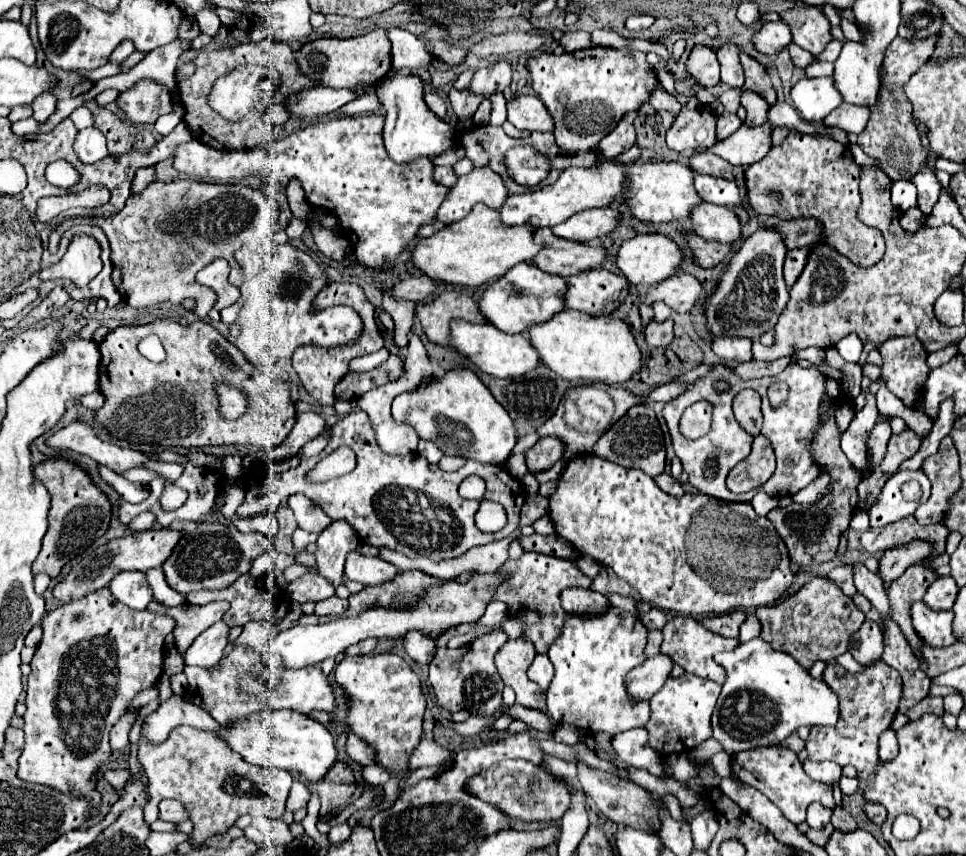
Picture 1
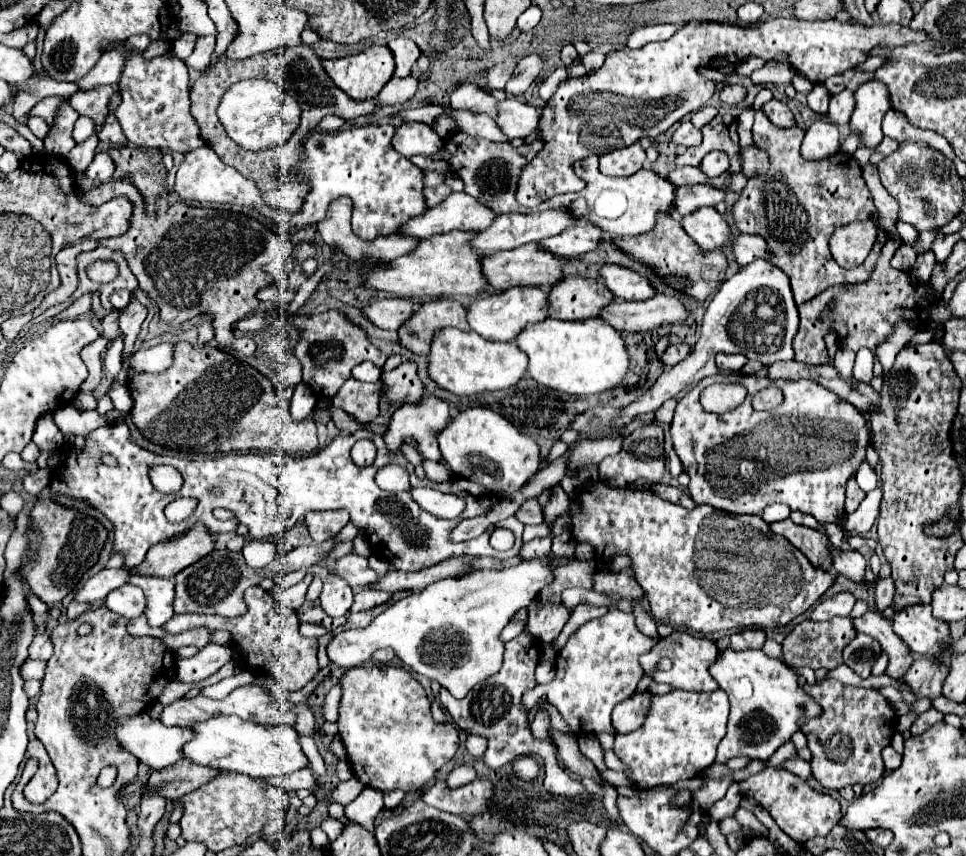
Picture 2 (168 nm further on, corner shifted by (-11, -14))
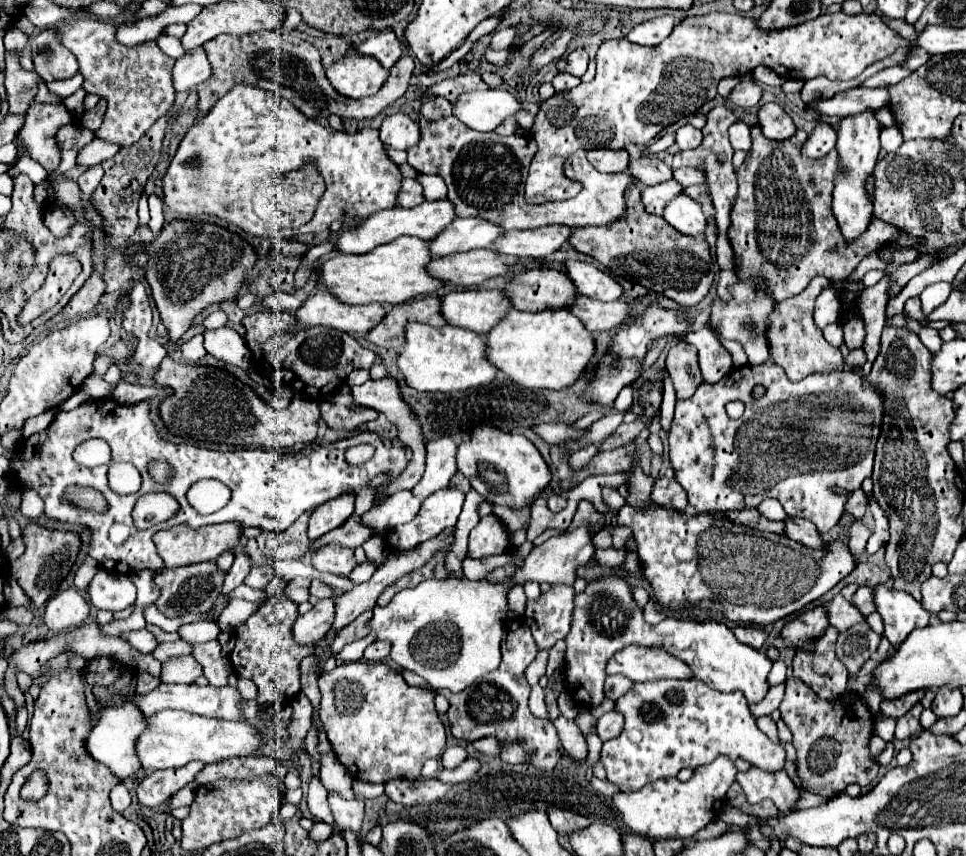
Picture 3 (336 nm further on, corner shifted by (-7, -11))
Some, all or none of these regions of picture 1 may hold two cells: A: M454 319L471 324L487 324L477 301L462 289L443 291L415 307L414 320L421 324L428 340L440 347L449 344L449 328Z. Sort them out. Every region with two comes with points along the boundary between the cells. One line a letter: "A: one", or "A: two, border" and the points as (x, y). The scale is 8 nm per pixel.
A: one

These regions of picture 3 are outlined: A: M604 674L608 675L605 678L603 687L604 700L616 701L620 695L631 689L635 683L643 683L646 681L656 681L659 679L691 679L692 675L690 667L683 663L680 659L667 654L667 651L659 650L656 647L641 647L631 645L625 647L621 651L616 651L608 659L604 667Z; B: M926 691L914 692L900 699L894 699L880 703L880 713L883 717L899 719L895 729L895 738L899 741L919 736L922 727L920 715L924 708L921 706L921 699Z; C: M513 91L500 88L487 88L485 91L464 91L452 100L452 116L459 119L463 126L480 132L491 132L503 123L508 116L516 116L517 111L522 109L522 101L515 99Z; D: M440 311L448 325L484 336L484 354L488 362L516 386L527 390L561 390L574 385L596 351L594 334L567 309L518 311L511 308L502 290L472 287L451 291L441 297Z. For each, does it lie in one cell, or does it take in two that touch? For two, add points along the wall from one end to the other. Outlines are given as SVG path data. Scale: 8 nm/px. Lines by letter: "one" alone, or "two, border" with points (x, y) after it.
A: two, border (608, 676), (620, 673), (634, 683)
B: two, border (919, 702), (917, 701), (898, 718)
C: one
D: two, border (511, 309), (497, 322), (483, 335)

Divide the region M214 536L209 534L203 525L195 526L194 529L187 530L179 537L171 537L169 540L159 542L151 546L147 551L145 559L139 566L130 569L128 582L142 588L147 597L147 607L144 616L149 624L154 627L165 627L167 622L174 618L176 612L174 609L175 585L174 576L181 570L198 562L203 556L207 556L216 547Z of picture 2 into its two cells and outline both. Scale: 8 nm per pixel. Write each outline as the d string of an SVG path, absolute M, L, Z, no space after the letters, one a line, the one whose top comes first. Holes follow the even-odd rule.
M198 525L179 537L151 546L143 562L129 571L140 576L174 579L181 570L213 551L215 543L214 536Z
M130 573L128 582L142 588L147 597L144 616L154 627L165 627L174 618L174 579L140 576Z

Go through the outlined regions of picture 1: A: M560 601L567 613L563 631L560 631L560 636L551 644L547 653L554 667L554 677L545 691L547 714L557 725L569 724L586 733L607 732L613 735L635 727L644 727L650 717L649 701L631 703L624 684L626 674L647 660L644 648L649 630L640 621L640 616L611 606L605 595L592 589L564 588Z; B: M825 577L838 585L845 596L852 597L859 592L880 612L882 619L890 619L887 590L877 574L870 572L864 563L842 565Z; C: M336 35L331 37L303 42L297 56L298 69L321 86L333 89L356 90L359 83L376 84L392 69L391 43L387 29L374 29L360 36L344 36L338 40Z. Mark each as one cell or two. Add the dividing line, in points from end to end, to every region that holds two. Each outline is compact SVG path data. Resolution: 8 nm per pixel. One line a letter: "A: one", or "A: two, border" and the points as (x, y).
A: two, border (610, 604), (603, 611), (595, 614), (567, 613)
B: two, border (853, 564), (852, 580), (857, 591)
C: one

